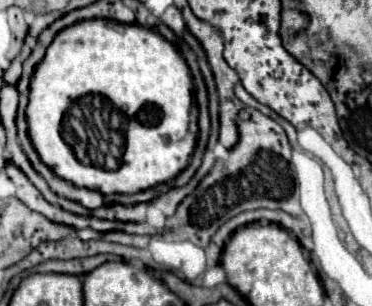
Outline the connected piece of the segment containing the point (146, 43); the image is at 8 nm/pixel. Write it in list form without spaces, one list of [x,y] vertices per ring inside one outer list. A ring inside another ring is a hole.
[[[89,19],[89,21],[79,21],[73,23],[71,27],[65,27],[65,31],[59,31],[51,45],[45,51],[43,61],[37,65],[37,71],[33,73],[31,87],[29,87],[29,105],[27,105],[27,127],[29,127],[29,139],[39,153],[41,161],[61,179],[71,181],[77,187],[87,187],[95,189],[103,195],[113,195],[113,193],[141,193],[145,189],[163,185],[173,181],[189,163],[189,157],[195,149],[197,141],[197,103],[193,97],[193,81],[191,81],[191,71],[181,57],[181,53],[167,41],[163,39],[157,31],[149,31],[149,27],[141,27],[137,23],[123,25],[123,23],[113,23],[107,19]],[[111,159],[117,161],[115,167],[111,167]]]

